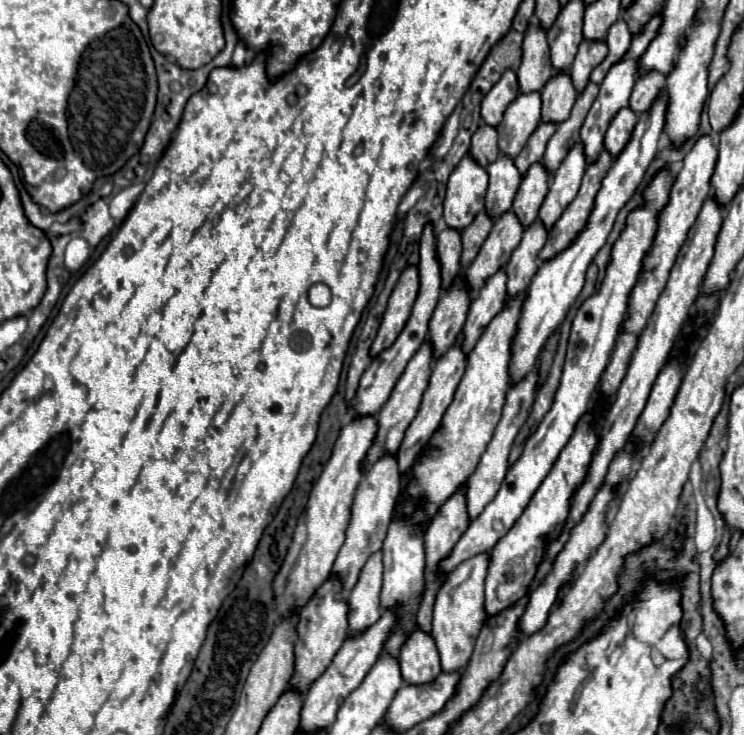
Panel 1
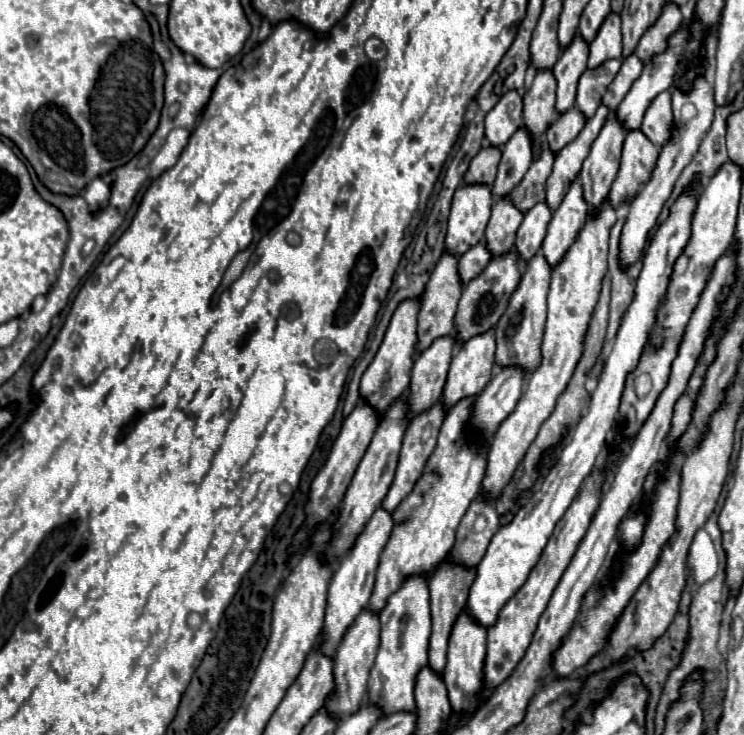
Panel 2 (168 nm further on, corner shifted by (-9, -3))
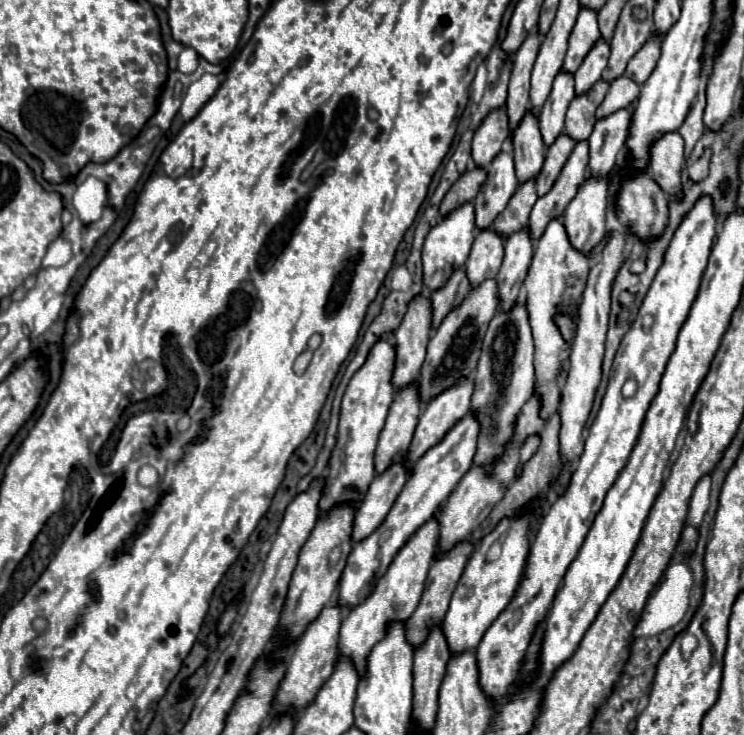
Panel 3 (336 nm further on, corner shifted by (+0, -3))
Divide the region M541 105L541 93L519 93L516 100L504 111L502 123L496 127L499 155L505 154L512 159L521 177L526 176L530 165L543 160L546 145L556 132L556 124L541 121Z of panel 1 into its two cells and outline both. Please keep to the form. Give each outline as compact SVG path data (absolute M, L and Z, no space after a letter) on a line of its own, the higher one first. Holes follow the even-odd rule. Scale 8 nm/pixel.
M539 92L519 93L516 100L508 105L504 111L502 123L496 127L499 155L505 154L512 161L516 159L530 135L541 124L541 105L541 93Z
M541 121L538 128L535 128L534 132L530 135L523 150L518 153L518 156L513 161L517 165L521 177L526 176L527 169L530 168L530 165L543 160L546 145L548 145L554 132L556 132L556 127L557 125L553 122Z

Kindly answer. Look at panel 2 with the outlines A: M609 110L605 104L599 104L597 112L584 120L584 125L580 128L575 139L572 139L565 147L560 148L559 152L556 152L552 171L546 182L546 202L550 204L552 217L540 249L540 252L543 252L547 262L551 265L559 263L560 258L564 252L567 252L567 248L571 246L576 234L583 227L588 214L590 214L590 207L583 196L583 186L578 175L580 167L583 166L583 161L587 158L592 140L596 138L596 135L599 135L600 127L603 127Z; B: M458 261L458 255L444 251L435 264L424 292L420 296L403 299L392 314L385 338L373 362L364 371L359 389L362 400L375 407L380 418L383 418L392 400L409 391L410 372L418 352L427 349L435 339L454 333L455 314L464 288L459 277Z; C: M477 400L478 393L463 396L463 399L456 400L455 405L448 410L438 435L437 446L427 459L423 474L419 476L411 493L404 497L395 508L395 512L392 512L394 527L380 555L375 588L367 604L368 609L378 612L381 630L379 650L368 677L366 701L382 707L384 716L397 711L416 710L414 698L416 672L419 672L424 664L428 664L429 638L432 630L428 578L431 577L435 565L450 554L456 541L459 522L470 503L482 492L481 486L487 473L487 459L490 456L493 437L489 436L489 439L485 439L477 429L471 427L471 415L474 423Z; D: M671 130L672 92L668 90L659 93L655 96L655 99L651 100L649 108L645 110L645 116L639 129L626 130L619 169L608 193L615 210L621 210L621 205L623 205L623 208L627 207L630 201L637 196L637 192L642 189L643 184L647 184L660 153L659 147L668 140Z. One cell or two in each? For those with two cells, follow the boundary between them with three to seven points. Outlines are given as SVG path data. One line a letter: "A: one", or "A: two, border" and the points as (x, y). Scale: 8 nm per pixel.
A: two, border (577, 177), (568, 185), (567, 191), (559, 201), (559, 204), (552, 210)
B: two, border (420, 296), (416, 329), (417, 341), (415, 343), (417, 352)
C: two, border (427, 578), (419, 573), (409, 574), (377, 611)
D: two, border (640, 127), (640, 130), (658, 147)

